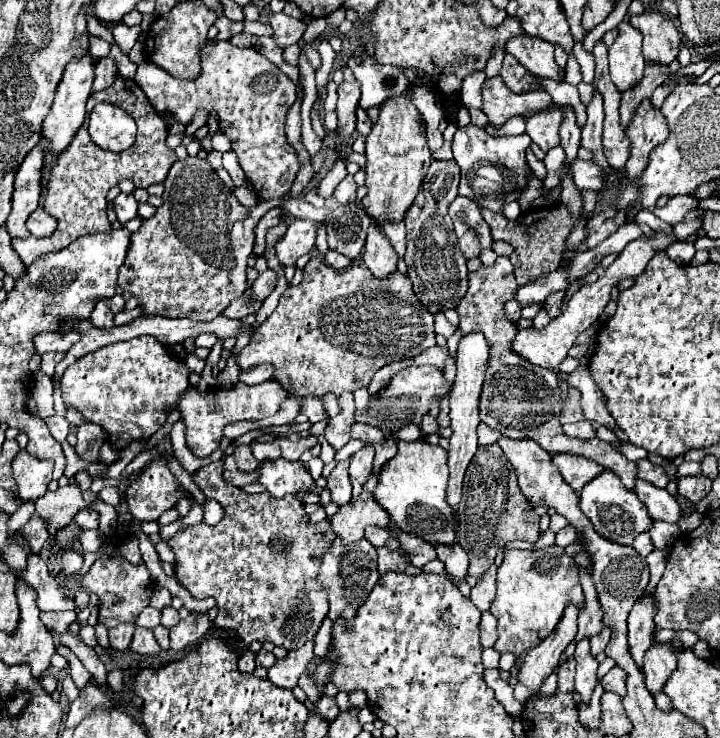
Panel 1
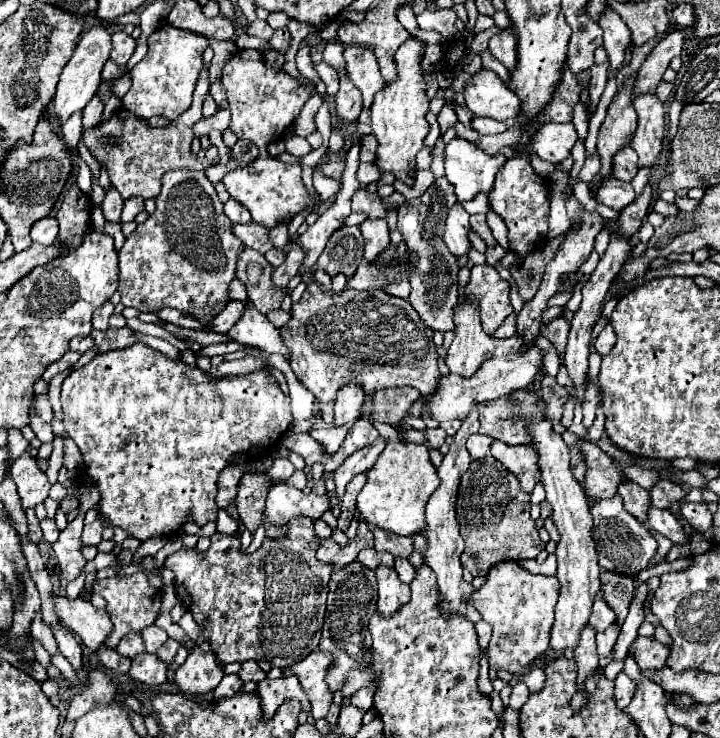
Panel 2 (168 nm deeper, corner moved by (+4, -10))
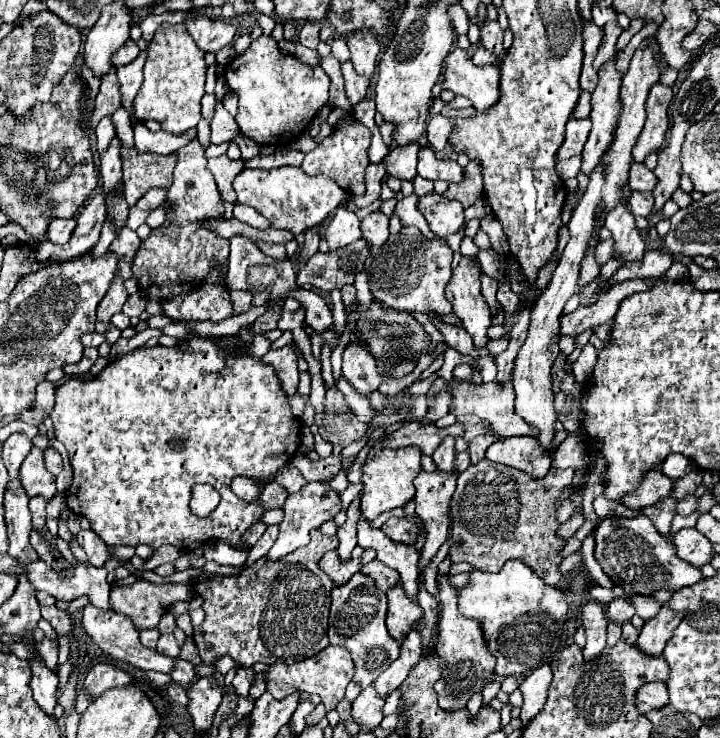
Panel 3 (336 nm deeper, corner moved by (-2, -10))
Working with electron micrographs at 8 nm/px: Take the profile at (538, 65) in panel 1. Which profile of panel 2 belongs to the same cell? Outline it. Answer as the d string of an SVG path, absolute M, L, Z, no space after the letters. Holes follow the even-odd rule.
M498 32L490 38L488 50L510 70L516 66L516 36L510 32Z

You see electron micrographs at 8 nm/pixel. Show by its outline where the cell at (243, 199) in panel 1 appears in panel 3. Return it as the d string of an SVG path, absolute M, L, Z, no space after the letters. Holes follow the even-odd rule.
M234 204L234 218L238 218L244 224L250 224L254 228L266 228L266 226L270 226L270 222L264 216L260 216L254 208L244 206L244 204Z

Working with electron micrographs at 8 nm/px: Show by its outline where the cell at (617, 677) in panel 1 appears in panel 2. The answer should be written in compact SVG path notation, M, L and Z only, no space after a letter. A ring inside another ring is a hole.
M620 672L614 682L616 682L616 702L618 702L618 708L624 710L630 704L630 698L634 698L636 684L624 672Z

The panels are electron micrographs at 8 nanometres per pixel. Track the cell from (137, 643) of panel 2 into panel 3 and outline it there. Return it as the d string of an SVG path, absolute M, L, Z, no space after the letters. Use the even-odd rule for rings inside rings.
M152 628L152 630L142 630L142 632L140 632L140 642L142 642L142 646L146 646L146 648L156 648L158 636L160 636L160 632L158 632L156 628Z

